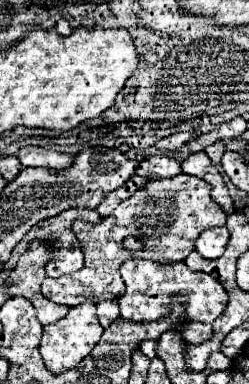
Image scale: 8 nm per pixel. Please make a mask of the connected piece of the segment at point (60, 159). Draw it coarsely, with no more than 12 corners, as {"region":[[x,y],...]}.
{"region":[[20,148],[22,166],[68,168],[70,154],[40,148]]}

